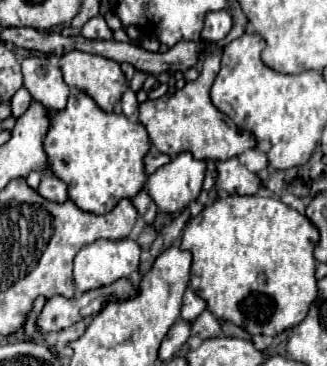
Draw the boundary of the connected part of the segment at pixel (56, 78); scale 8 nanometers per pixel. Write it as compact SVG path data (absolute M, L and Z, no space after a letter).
M27 57L21 69L23 83L35 101L53 111L65 109L71 89L63 81L63 73L59 67L51 65L47 57Z

